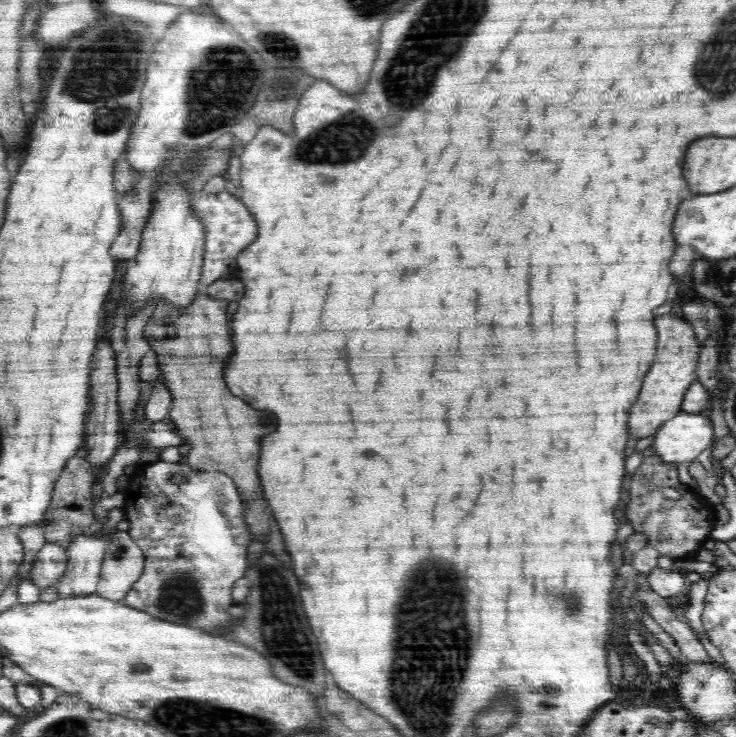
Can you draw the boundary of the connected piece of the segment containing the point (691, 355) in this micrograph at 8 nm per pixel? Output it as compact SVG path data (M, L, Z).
M670 314L656 318L658 328L658 354L656 362L648 370L640 398L630 412L630 432L634 438L644 439L656 435L656 430L670 418L681 411L682 400L686 390L696 383L696 366L698 366L700 343L694 327L682 318L672 318Z

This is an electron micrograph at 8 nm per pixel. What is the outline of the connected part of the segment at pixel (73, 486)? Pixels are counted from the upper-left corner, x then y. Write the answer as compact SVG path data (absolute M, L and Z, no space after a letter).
M72 457L64 465L62 474L55 480L51 504L48 505L42 522L44 531L46 531L46 541L56 542L58 545L67 548L69 540L74 535L90 532L90 528L95 522L95 518L93 518L93 500L91 499L93 497L91 494L94 477L95 472L93 472L93 468L85 458Z

